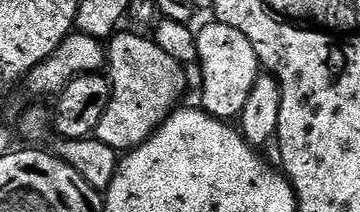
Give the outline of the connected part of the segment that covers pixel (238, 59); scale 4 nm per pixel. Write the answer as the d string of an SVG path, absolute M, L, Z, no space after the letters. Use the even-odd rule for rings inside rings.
M210 21L202 31L198 30L196 37L197 63L201 67L200 106L217 119L236 120L243 113L243 105L247 105L247 97L251 97L251 89L255 89L255 81L263 71L255 45L251 45L239 29L216 21Z

